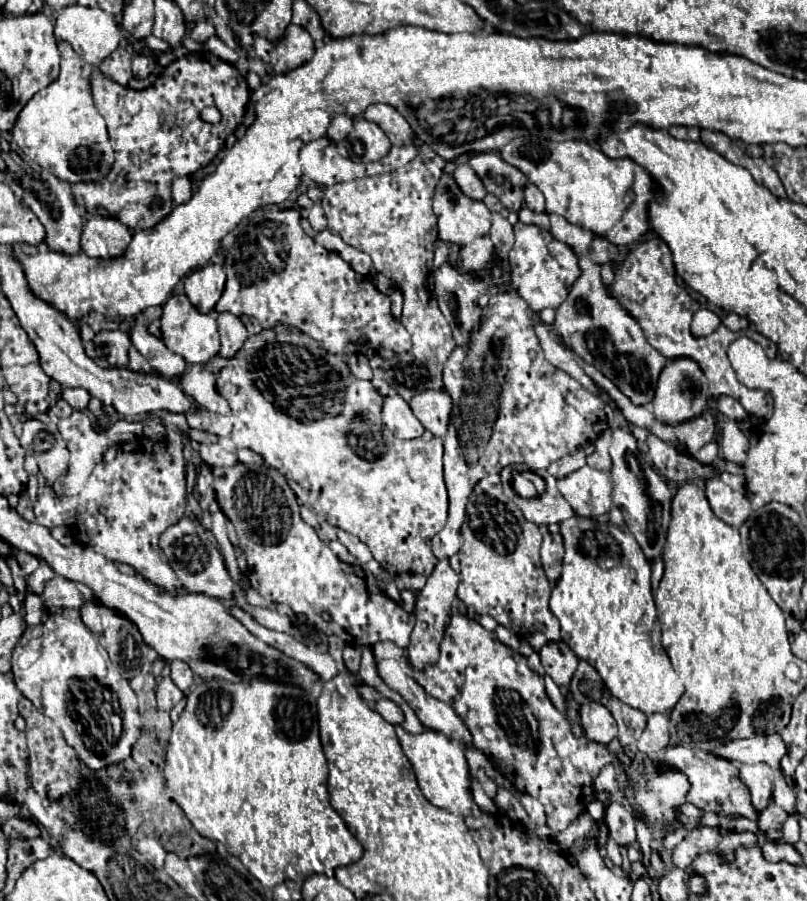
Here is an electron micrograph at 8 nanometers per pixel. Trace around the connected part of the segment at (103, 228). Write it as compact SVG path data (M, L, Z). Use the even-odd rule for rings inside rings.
M93 215L83 225L81 251L93 259L107 259L125 253L131 241L131 231L117 219Z

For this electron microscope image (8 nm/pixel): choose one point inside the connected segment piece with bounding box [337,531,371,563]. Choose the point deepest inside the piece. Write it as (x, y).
(358, 549)

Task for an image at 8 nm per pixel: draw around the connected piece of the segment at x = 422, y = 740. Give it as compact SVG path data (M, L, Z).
M397 727L397 739L403 755L407 757L407 761L415 771L415 779L427 801L449 811L461 811L463 815L479 815L479 809L471 799L469 769L463 755L463 747L457 739L445 737L443 733L431 729L423 729L413 735L403 731L403 727Z

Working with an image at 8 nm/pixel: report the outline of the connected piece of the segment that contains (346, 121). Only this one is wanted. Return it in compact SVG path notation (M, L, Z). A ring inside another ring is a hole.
M335 115L327 127L327 137L339 141L343 135L347 135L351 127L353 127L353 119L349 115Z

